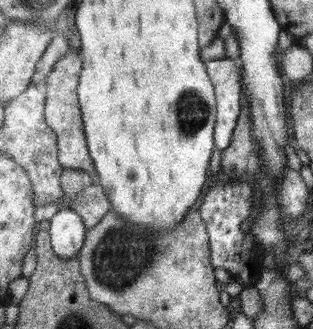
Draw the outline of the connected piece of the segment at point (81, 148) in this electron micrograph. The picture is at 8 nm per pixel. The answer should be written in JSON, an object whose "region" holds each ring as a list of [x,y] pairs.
{"region":[[[80,49],[70,50],[54,66],[47,76],[47,124],[56,132],[59,140],[59,160],[65,169],[78,169],[97,177],[97,169],[88,147],[87,132],[79,102],[79,81],[83,73],[83,58]]]}

